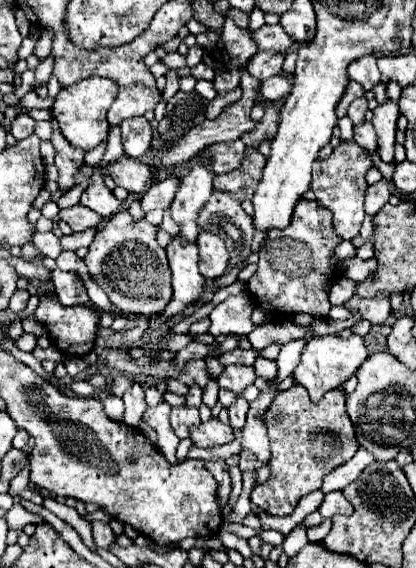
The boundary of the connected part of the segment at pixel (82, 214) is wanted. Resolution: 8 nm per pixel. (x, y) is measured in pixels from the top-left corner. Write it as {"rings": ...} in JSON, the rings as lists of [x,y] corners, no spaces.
{"rings":[[[76,204],[76,206],[60,210],[58,218],[64,220],[64,222],[68,222],[70,228],[72,228],[72,232],[84,232],[88,228],[92,228],[92,230],[98,232],[104,226],[104,218],[98,216],[96,212],[92,212],[90,208],[82,206],[82,204]]]}

